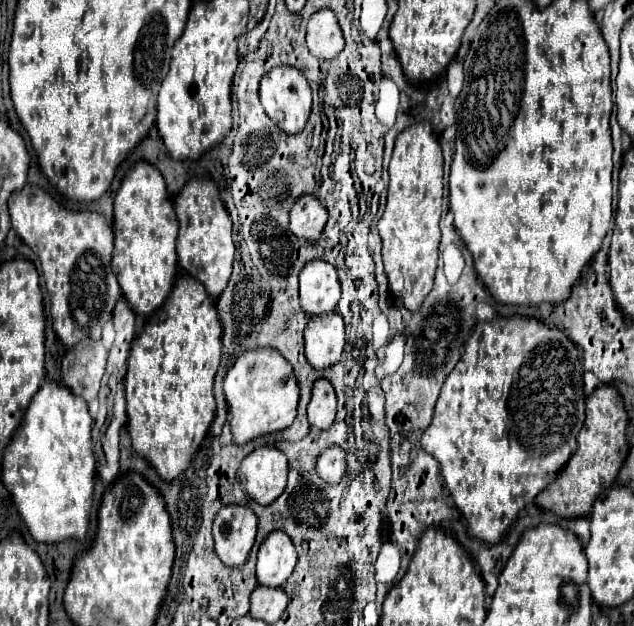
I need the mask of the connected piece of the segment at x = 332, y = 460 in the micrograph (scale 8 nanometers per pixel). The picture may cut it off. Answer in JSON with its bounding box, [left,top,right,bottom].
[316,446,348,486]

